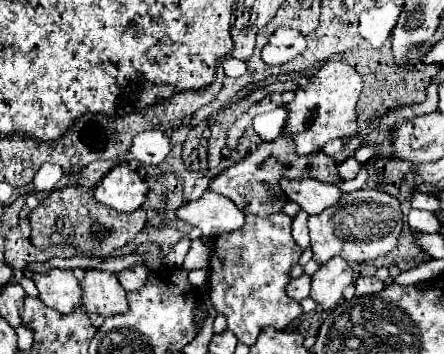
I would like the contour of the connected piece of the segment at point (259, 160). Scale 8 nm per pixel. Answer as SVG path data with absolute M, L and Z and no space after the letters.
M281 134L271 142L261 142L243 160L223 170L217 178L213 178L213 182L209 184L209 190L231 198L233 204L245 214L269 216L269 214L281 212L281 208L287 204L287 194L283 194L283 188L279 186L281 178L317 178L321 182L339 184L343 182L343 178L339 178L337 166L339 164L325 152L305 154L305 156L295 154L295 142L291 142L287 134Z

